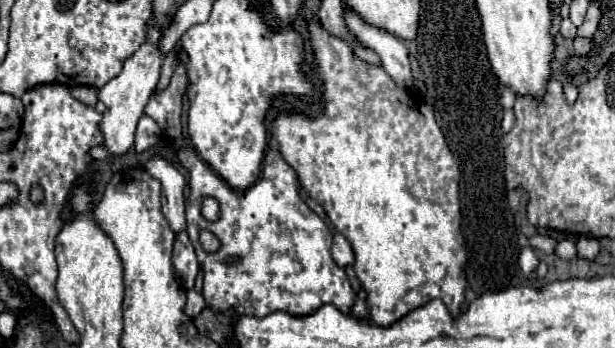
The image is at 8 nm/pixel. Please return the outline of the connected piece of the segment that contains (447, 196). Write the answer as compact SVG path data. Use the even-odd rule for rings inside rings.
M314 19L308 25L310 31L310 45L314 51L314 59L318 65L318 79L322 81L322 101L324 107L320 113L316 113L312 119L304 117L304 115L278 115L278 119L272 125L272 135L276 137L278 145L280 145L280 153L284 157L284 161L296 171L300 185L306 189L306 193L316 199L326 215L330 217L332 225L336 227L338 233L342 233L356 255L356 263L354 263L354 271L360 279L360 283L364 285L368 297L368 305L370 305L370 317L372 323L378 327L390 327L392 323L400 321L402 317L406 317L410 311L426 305L432 299L442 299L444 305L448 307L452 317L458 317L462 313L462 305L466 299L466 251L464 251L464 239L462 239L462 229L460 229L460 199L458 199L458 179L460 179L460 169L456 159L452 157L446 139L434 119L432 109L428 109L422 101L418 101L412 93L398 89L394 85L394 81L390 79L390 75L382 69L382 67L370 67L368 63L362 63L360 59L354 59L350 45L342 39L334 39L330 35L326 35L326 31L320 27L318 19Z

